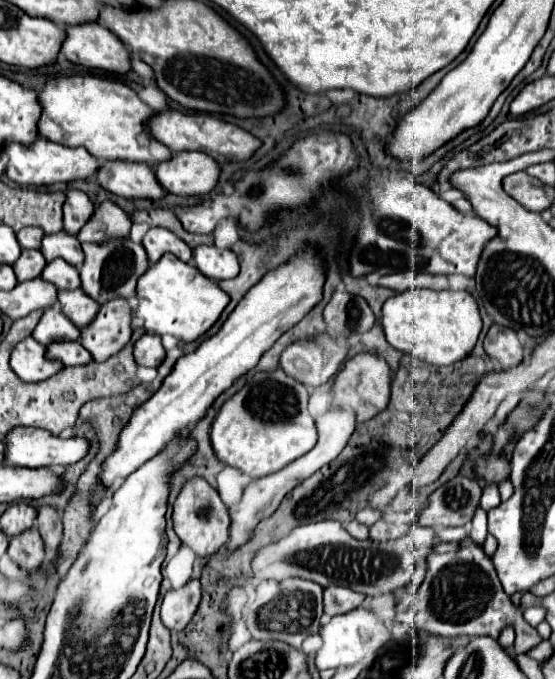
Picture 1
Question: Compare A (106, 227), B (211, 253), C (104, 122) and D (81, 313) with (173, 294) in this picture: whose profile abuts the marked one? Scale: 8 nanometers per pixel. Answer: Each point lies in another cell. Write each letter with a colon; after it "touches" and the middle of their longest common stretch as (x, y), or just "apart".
A: apart
B: touches (203, 273)
C: apart
D: apart

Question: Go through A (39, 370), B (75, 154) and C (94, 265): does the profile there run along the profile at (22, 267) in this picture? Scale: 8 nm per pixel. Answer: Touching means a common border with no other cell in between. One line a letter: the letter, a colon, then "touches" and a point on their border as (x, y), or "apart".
A: apart
B: apart
C: apart

